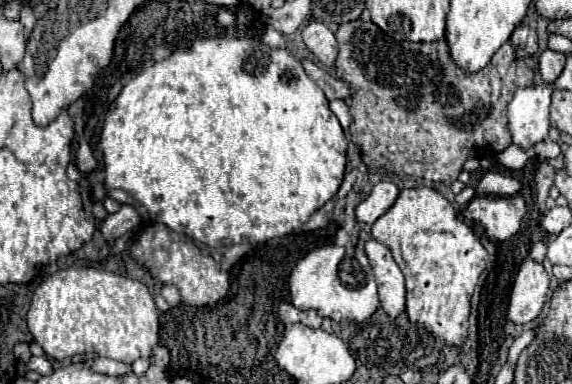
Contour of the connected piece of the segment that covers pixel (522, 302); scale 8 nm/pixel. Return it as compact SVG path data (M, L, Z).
M526 258L516 274L508 306L508 318L516 326L528 324L542 314L542 308L546 304L548 284L550 282L544 266Z

